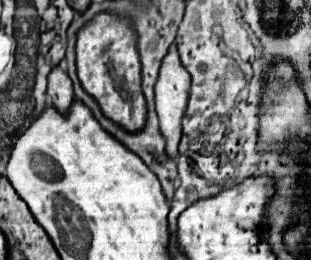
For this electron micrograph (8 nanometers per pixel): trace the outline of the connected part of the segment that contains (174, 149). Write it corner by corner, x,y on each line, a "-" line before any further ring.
176,44
170,46
170,52
162,60
160,76
154,88
156,94
156,114
160,120
160,132
166,140
166,154
170,158
178,156
178,144
182,136
182,118
190,98
190,74
182,68

